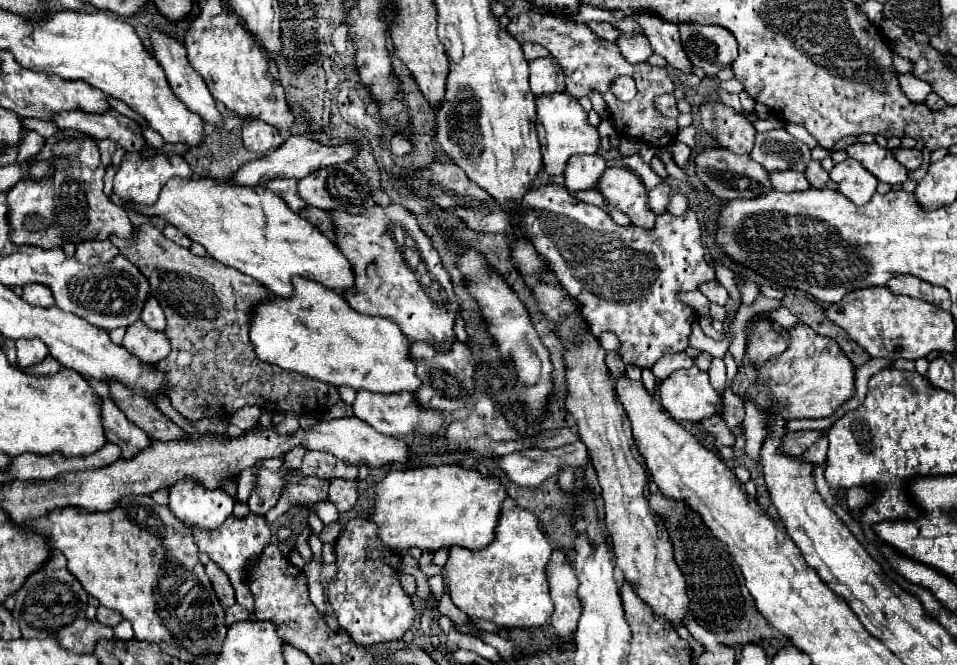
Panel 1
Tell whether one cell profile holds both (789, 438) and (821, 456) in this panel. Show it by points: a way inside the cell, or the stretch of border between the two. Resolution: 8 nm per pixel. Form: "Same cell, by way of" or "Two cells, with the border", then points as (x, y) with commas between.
Two cells, with the border (801, 458), (802, 455), (806, 453), (808, 449), (810, 449), (811, 444), (818, 442), (819, 438), (822, 438), (824, 436)

